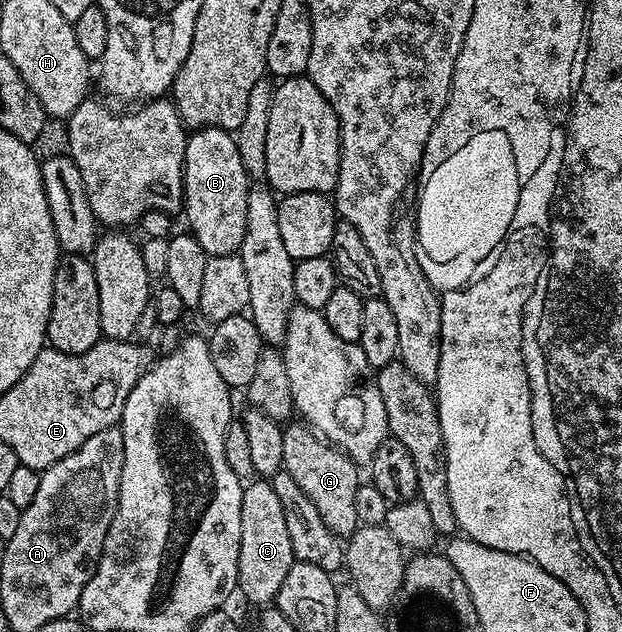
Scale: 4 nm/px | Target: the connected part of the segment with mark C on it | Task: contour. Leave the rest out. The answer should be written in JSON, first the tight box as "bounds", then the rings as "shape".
{"bounds":[237,479,295,607],"shape":[[[253,479],[242,488],[239,519],[241,538],[237,589],[251,604],[265,607],[276,602],[279,587],[283,587],[283,579],[287,579],[287,571],[291,571],[295,560],[291,551],[291,539],[287,535],[283,507],[279,504],[272,483],[265,479]]]}

